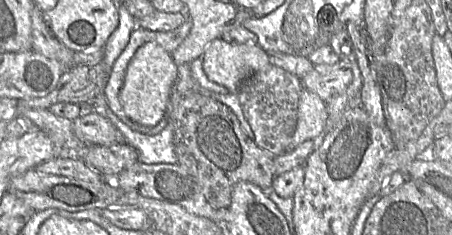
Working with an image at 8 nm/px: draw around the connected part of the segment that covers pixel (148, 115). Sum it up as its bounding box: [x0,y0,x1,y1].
[119,42,178,126]

